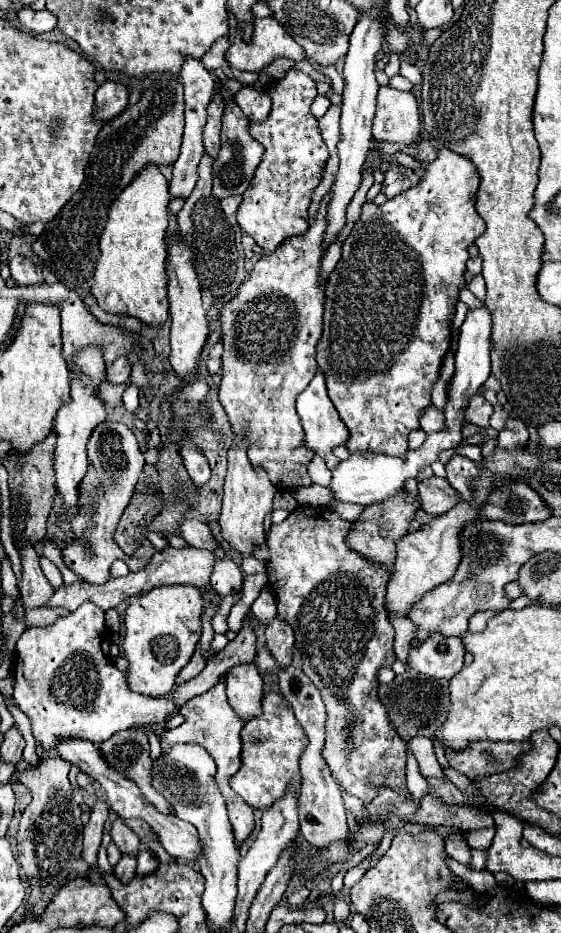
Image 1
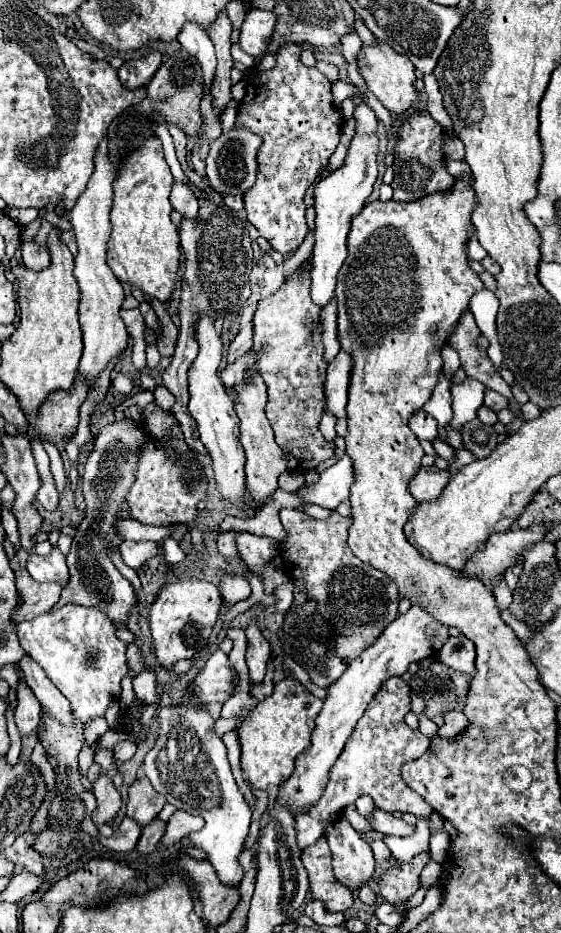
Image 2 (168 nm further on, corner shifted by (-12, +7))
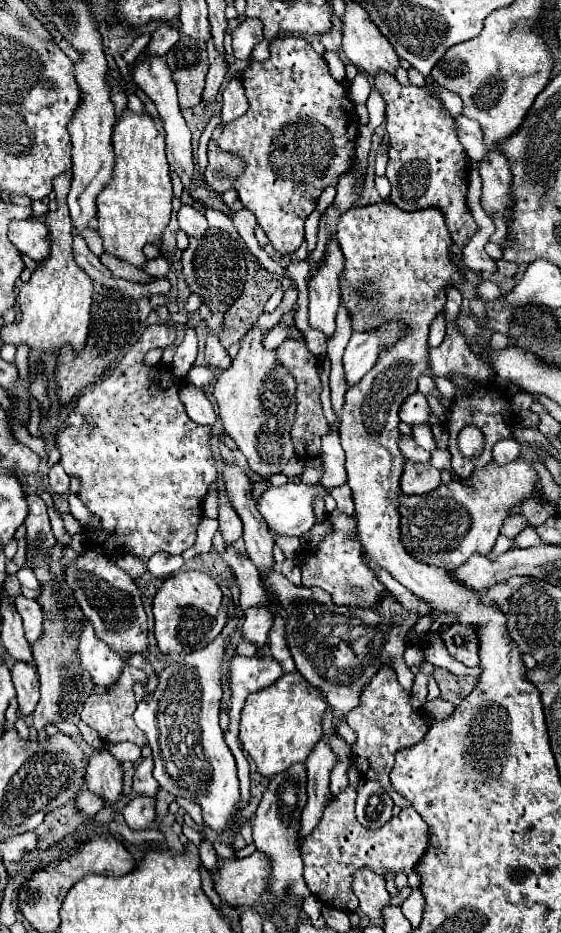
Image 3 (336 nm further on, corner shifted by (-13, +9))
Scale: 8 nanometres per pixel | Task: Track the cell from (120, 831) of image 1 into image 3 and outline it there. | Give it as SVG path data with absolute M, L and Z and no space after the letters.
M143 758L133 774L133 792L139 796L149 796L155 800L159 784L153 778L153 758Z

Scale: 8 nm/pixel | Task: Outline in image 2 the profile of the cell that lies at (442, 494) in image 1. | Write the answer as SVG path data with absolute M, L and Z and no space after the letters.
M436 466L420 468L410 480L408 490L418 502L428 502L440 496L440 490L448 484L448 478L450 478L448 470L438 470Z

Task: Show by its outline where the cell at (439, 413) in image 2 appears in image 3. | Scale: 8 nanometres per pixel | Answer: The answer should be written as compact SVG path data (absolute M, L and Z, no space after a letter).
M449 288L449 298L445 304L447 318L447 336L439 348L431 348L431 370L437 378L447 378L449 372L461 372L461 376L469 376L473 380L481 380L487 384L493 378L493 370L485 362L481 362L465 344L465 338L457 330L455 318L461 312L461 292L457 288Z

